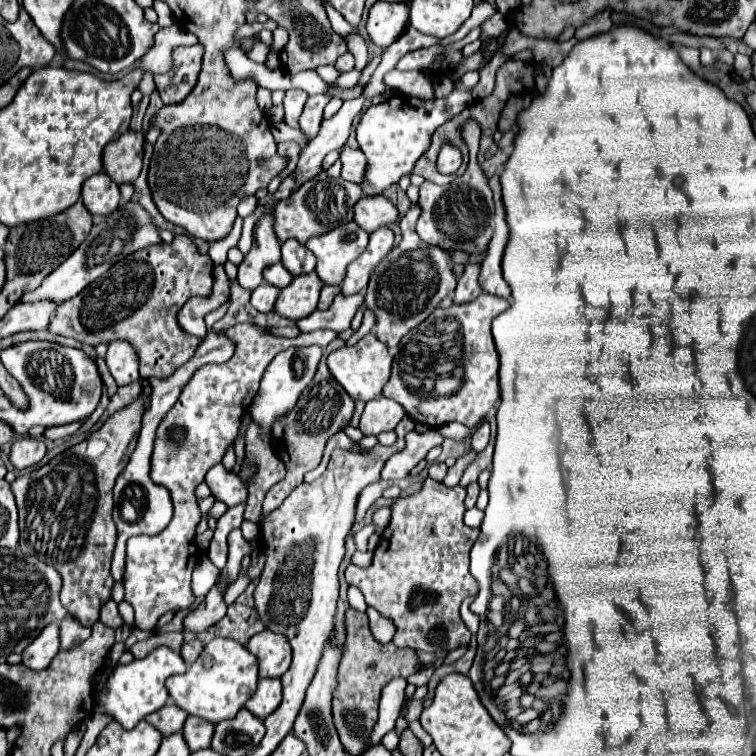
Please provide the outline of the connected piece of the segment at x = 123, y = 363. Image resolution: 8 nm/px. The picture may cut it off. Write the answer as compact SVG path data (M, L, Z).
M112 341L108 345L106 365L118 385L128 385L140 379L138 357L128 341Z

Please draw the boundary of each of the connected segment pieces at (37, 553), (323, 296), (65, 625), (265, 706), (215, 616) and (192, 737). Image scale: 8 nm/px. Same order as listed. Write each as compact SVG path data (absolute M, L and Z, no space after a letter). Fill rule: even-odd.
M146 385L130 405L110 415L90 437L12 483L20 513L22 553L50 563L60 573L62 605L88 627L98 621L98 611L110 599L110 589L114 585L110 563L118 533L112 521L112 489L136 447L150 389L152 387Z
M326 285L326 287L322 287L322 291L320 291L320 301L318 301L318 309L322 311L322 309L328 309L330 307L330 303L332 303L332 299L334 299L334 295L340 291L340 287L330 287L330 285Z
M64 617L60 623L60 649L70 649L72 645L90 637L90 629L78 625L74 617Z
M260 679L256 693L246 701L246 709L258 719L266 719L278 709L282 701L282 683L280 679Z
M218 577L218 583L210 589L210 593L206 595L206 599L196 609L192 609L186 615L186 619L184 619L184 631L202 633L202 631L206 631L208 627L212 627L216 621L220 621L226 615L226 605L222 601L224 587L220 585L220 579L222 577Z
M188 717L184 723L184 729L182 729L182 735L184 735L190 751L206 749L206 747L210 747L210 741L214 735L214 725L200 717Z

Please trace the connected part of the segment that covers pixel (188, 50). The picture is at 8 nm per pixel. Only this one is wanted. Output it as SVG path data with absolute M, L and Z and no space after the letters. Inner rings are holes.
M190 45L190 47L176 47L174 49L174 67L154 77L156 91L160 93L160 99L164 105L176 105L182 103L184 97L190 95L190 89L194 89L198 81L198 73L202 67L202 45Z

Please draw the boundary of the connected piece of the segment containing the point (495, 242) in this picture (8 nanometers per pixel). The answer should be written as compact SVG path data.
M498 209L496 219L494 219L494 237L492 237L488 251L486 251L486 257L482 261L480 287L486 293L496 295L496 297L504 297L504 299L510 299L510 287L502 277L502 255L504 255L508 237L510 237L510 233L508 233L504 213L500 213L500 209Z

